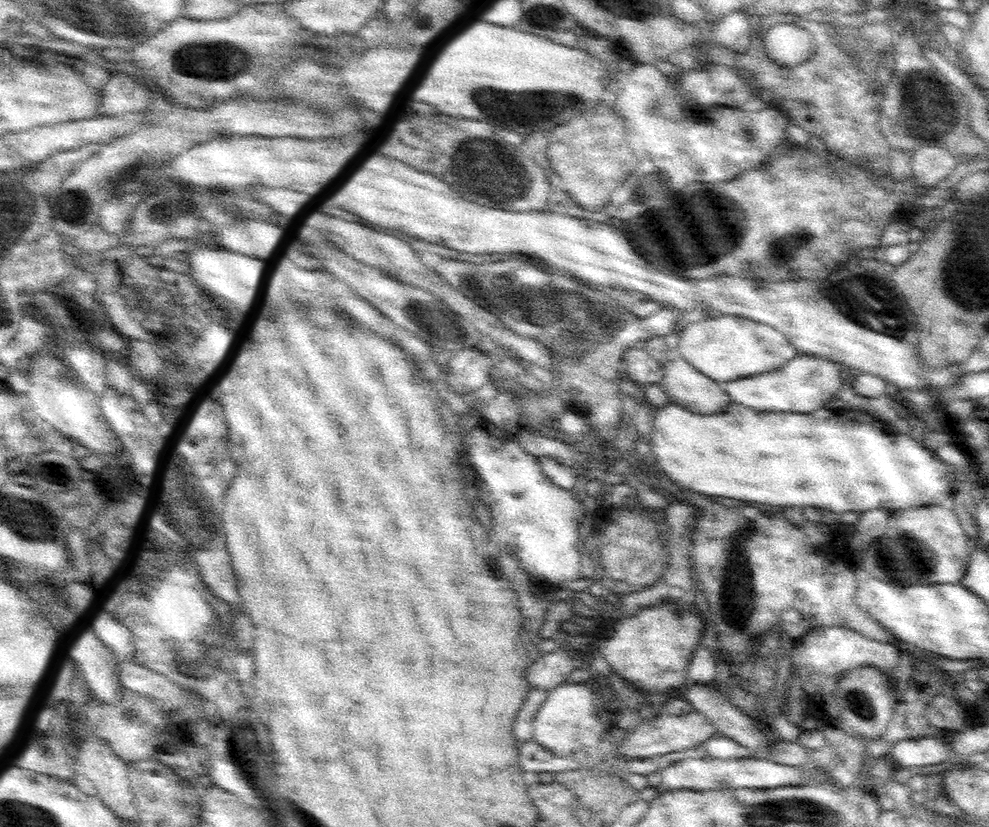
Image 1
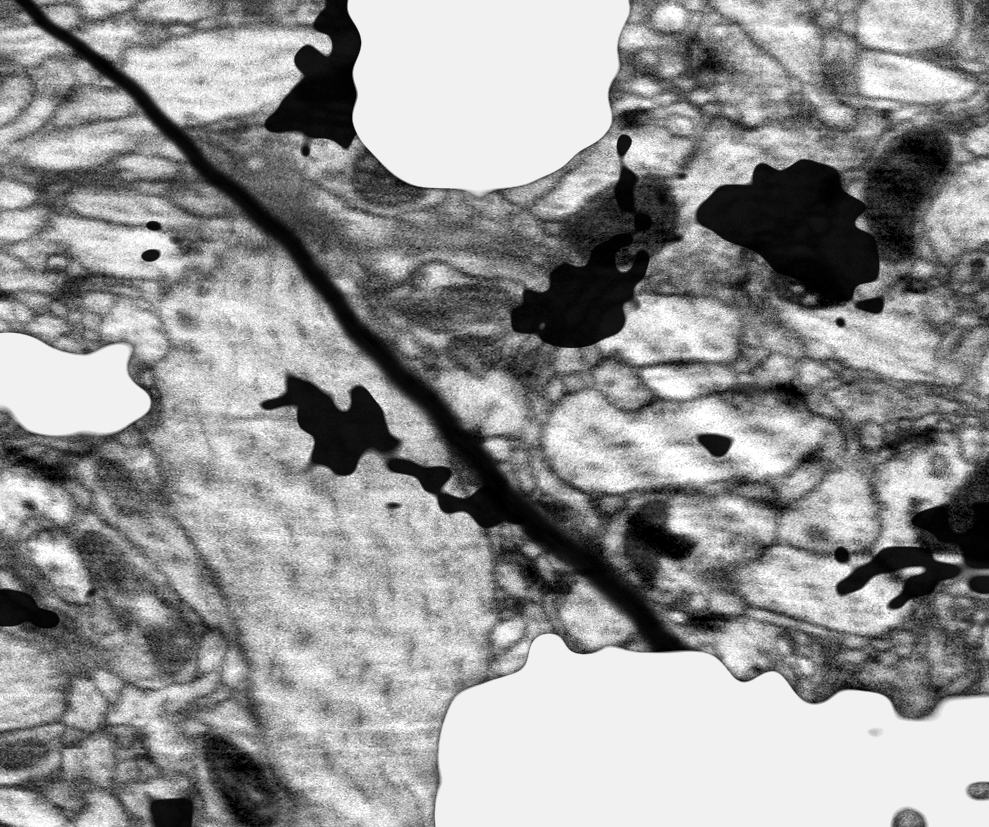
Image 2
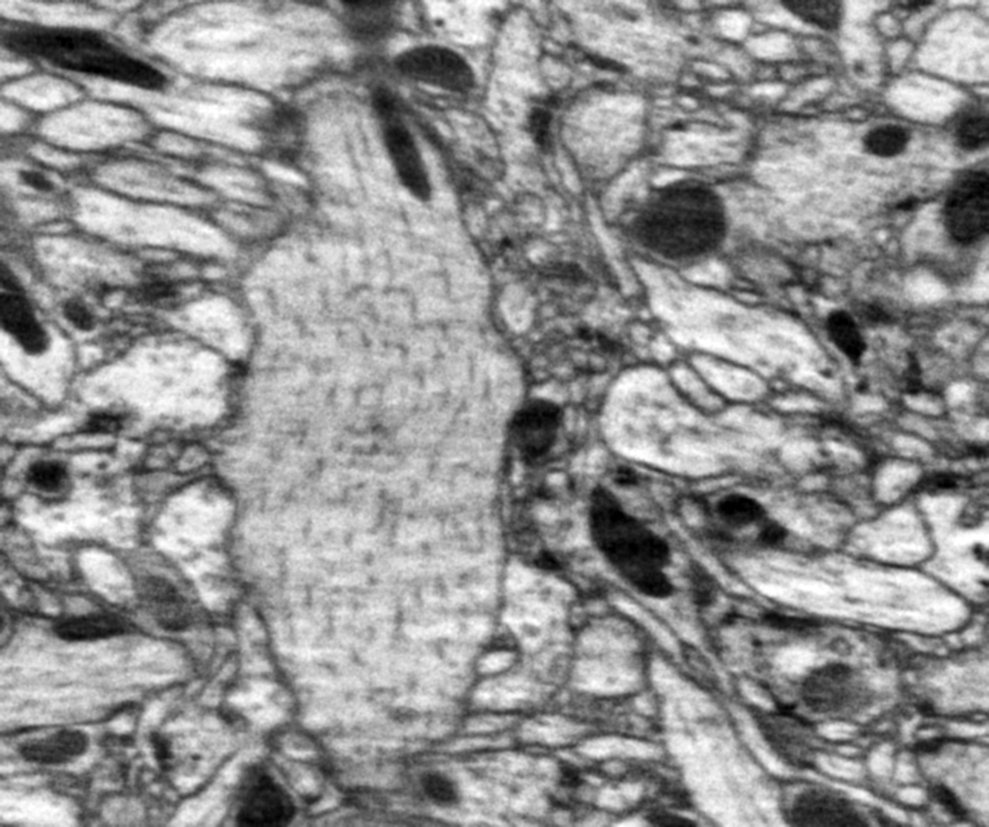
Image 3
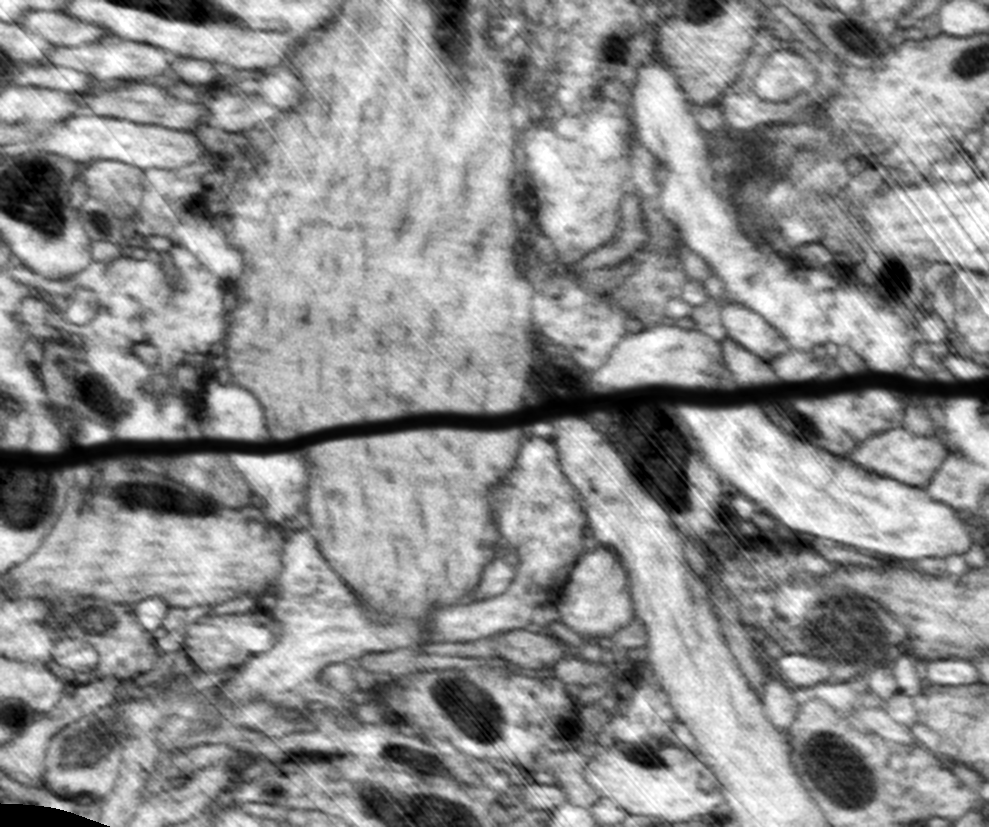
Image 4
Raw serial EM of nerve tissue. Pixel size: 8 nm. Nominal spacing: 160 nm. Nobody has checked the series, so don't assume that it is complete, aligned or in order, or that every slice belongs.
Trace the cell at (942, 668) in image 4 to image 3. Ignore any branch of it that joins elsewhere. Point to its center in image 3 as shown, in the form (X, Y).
(959, 729)

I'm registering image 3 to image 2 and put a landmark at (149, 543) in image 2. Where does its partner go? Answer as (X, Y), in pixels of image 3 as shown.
(190, 560)

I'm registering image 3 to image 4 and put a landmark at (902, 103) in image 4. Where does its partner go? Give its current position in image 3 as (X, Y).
(830, 175)

